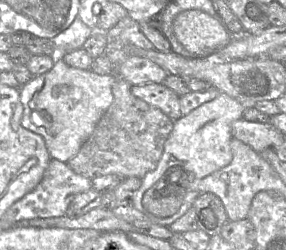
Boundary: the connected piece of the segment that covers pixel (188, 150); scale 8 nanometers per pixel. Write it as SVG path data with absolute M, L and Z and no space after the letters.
M220 92L219 95L208 102L203 103L187 115L182 115L174 120L172 131L165 141L162 156L152 171L147 172L142 178L141 186L135 192L131 204L143 212L152 222L169 227L178 218L183 216L193 205L195 198L200 194L195 190L189 190L179 210L169 217L156 217L147 211L142 198L144 193L165 173L169 168L178 168L173 173L187 173L194 178L202 179L207 175L227 166L232 161L230 141L232 139L232 123L241 119L245 107L231 96Z

